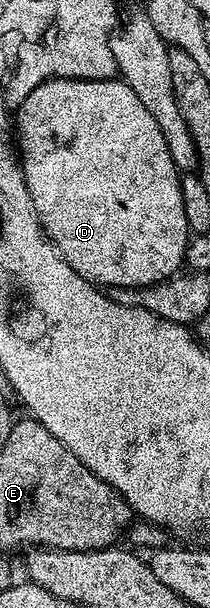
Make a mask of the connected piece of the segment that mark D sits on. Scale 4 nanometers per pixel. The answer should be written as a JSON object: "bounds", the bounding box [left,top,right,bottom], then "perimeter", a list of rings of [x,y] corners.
{"bounds":[16,77,191,288],"perimeter":[[[117,77],[104,80],[80,80],[79,78],[53,78],[37,86],[22,101],[16,110],[16,146],[20,151],[22,171],[28,184],[28,196],[32,196],[34,210],[38,214],[38,223],[42,225],[47,238],[62,253],[62,258],[84,280],[99,288],[108,286],[151,286],[173,278],[183,269],[186,261],[186,244],[191,237],[188,220],[185,218],[184,198],[181,196],[181,179],[178,165],[164,144],[164,132],[148,108],[140,101],[140,96],[132,92],[126,82]]]}

